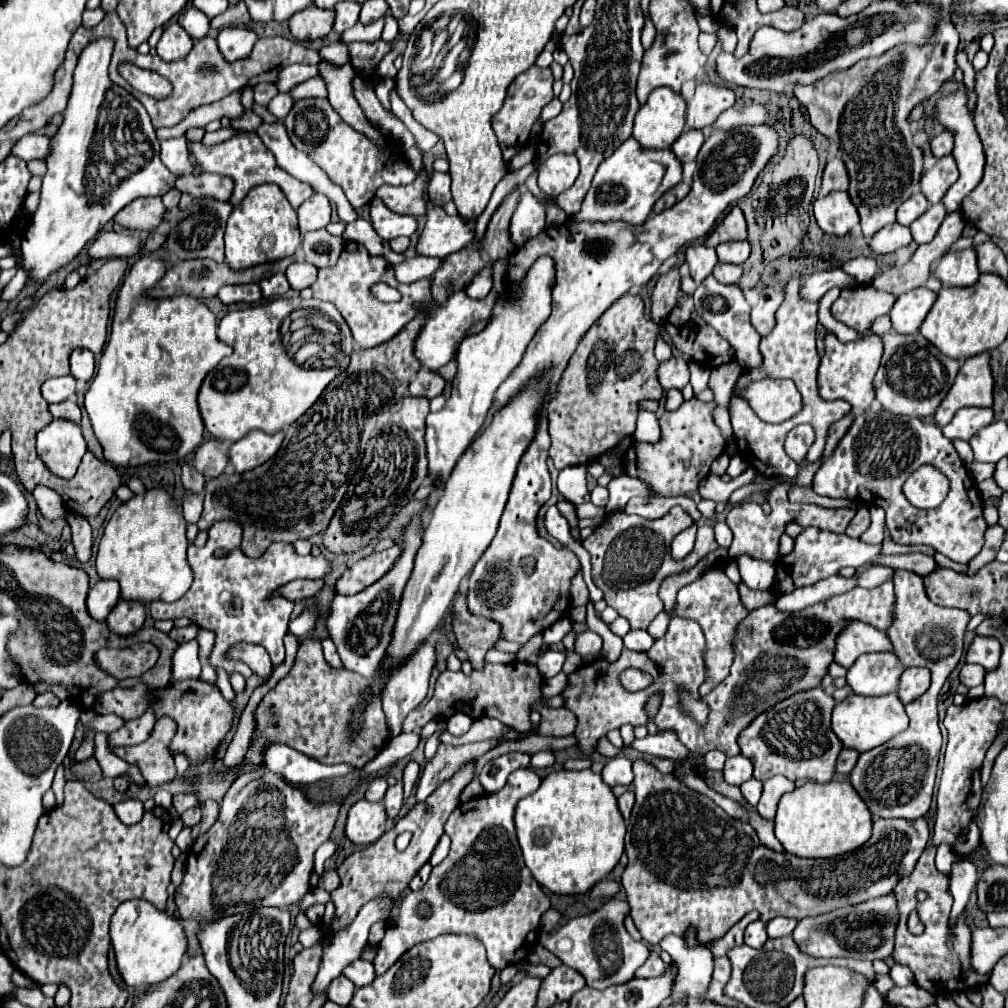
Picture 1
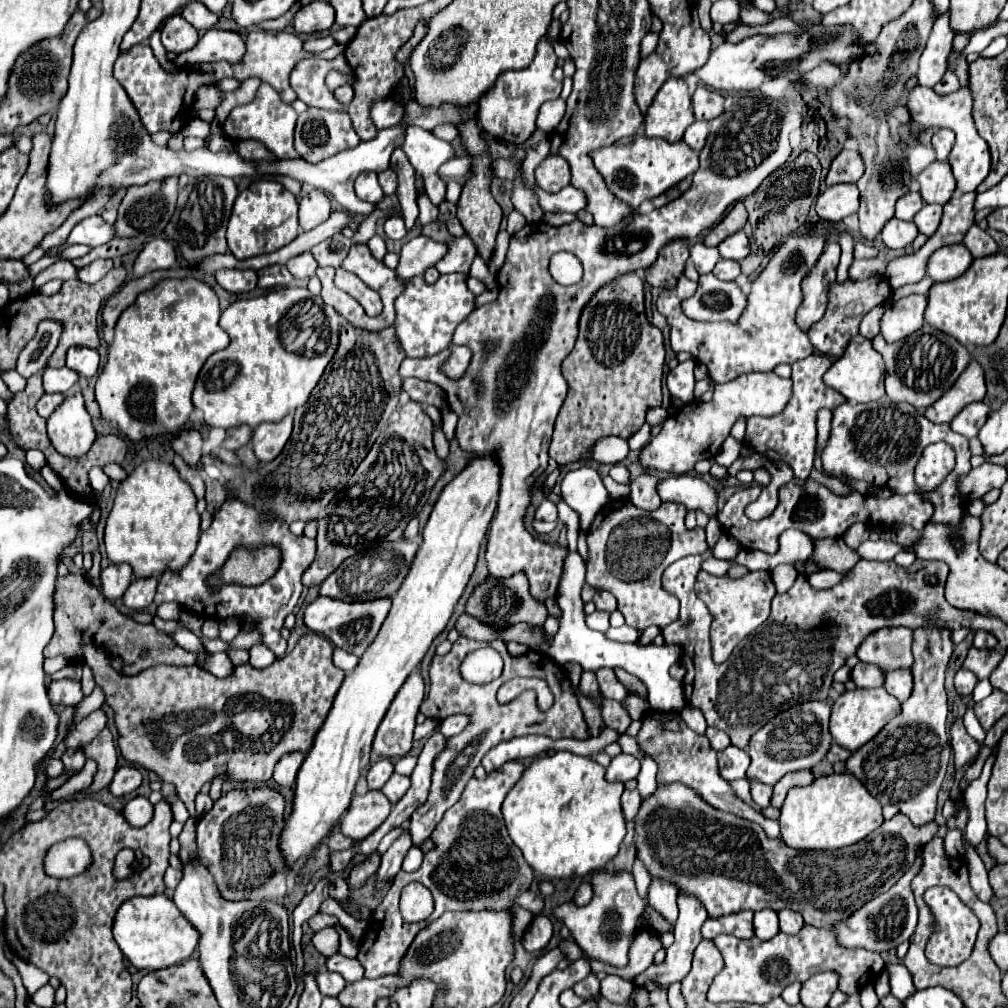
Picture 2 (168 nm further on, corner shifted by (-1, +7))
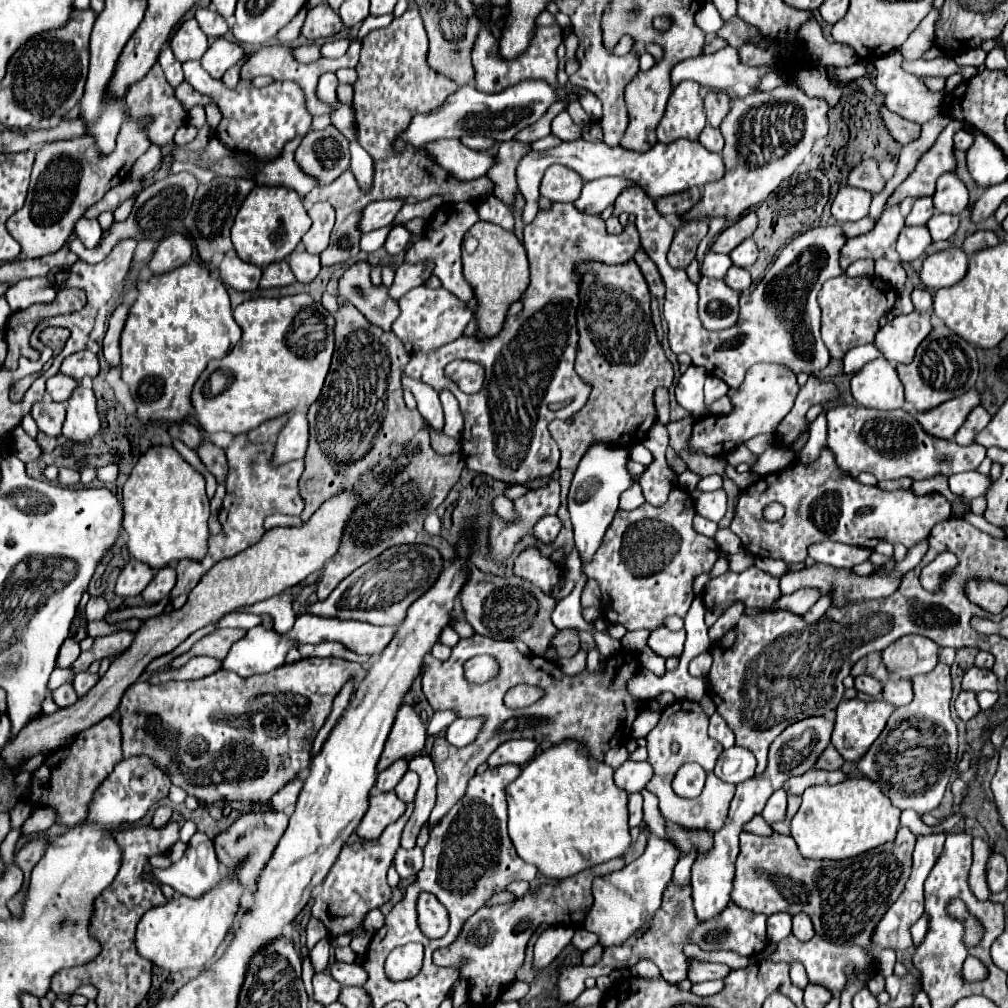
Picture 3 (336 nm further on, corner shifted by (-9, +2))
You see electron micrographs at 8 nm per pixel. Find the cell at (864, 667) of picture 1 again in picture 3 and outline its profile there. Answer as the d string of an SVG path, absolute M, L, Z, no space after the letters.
M860 675L858 679L854 679L856 683L856 689L866 693L866 695L872 695L872 697L878 697L882 693L882 683L878 683L874 677L870 675Z

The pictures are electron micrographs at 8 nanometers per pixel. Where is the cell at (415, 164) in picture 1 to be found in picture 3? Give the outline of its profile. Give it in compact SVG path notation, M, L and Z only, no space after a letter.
M404 261L398 269L396 269L396 277L394 277L394 283L392 287L388 289L390 297L394 299L400 299L404 293L408 293L410 289L418 287L418 285L424 285L426 279L432 275L432 269L434 269L434 263L430 261L420 261L420 263L408 263Z

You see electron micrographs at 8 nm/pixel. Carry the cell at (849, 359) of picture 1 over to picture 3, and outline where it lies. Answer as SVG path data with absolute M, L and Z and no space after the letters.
M886 359L866 363L850 381L852 397L868 409L898 409L904 405L904 389L896 367Z

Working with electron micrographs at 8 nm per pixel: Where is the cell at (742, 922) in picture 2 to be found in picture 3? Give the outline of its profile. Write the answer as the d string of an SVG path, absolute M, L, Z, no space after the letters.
M670 883L666 887L666 891L664 891L662 905L656 911L656 915L638 933L634 933L634 937L630 937L626 943L622 943L618 947L604 949L602 961L592 965L592 967L576 965L576 967L564 967L560 971L560 977L558 977L560 999L564 1003L570 1003L584 991L584 981L588 977L596 979L600 975L610 975L610 971L614 971L618 967L632 969L642 959L648 959L648 961L656 963L660 967L660 971L662 971L662 977L668 983L674 985L674 983L678 983L682 979L686 979L686 973L688 973L686 955L682 953L682 947L686 943L696 943L702 949L732 949L732 951L738 951L740 955L754 957L768 945L766 915L756 915L756 913L750 913L746 909L738 909L734 903L728 903L728 907L720 915L716 915L714 919L710 919L706 923L698 923L696 917L694 917L690 887L678 889L674 883Z

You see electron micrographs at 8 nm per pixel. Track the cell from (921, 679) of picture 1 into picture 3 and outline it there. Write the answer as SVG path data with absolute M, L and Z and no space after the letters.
M890 677L884 683L884 691L882 691L884 699L888 703L892 703L894 707L904 707L912 701L912 683L908 679L896 679Z

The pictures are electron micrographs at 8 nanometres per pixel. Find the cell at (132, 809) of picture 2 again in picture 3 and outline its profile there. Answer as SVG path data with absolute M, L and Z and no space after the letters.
M158 807L154 817L152 817L152 827L162 827L170 821L170 815L172 815L172 809L170 807Z

